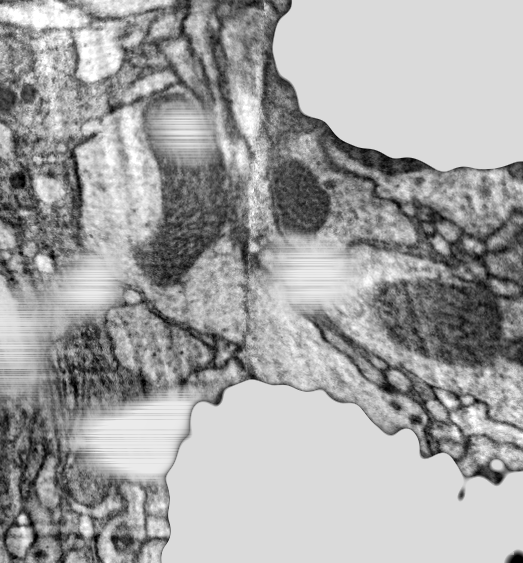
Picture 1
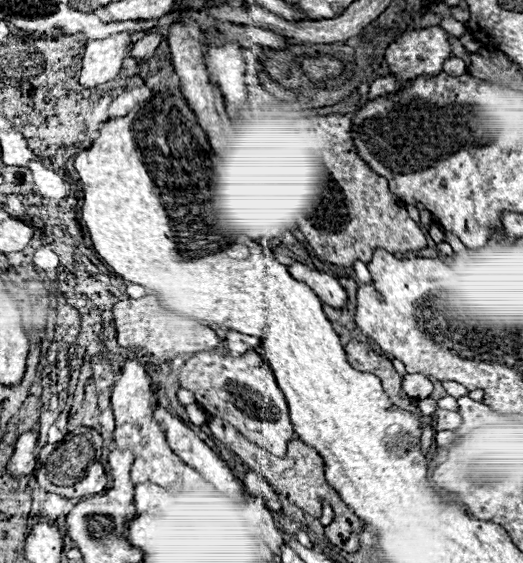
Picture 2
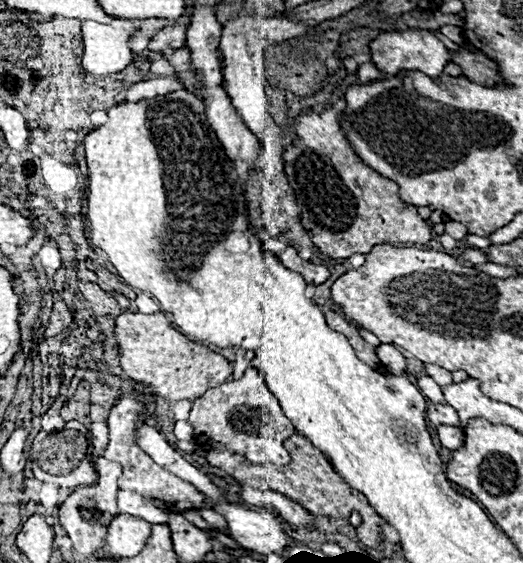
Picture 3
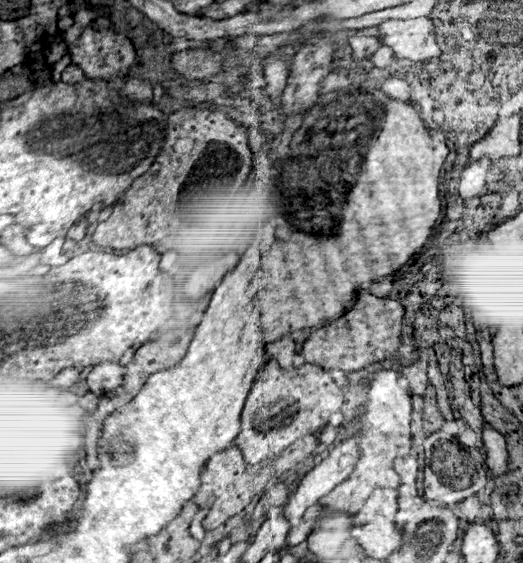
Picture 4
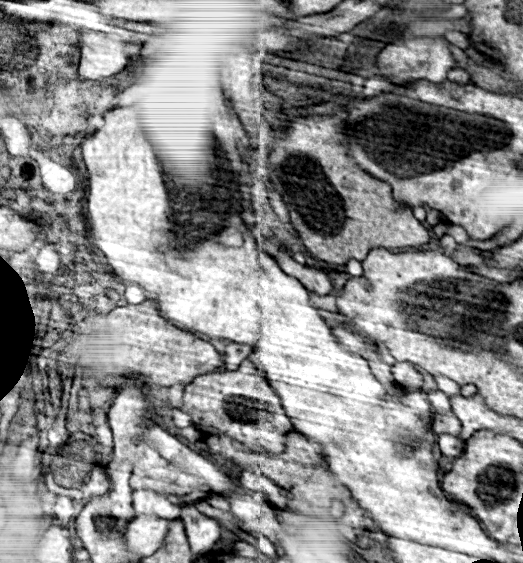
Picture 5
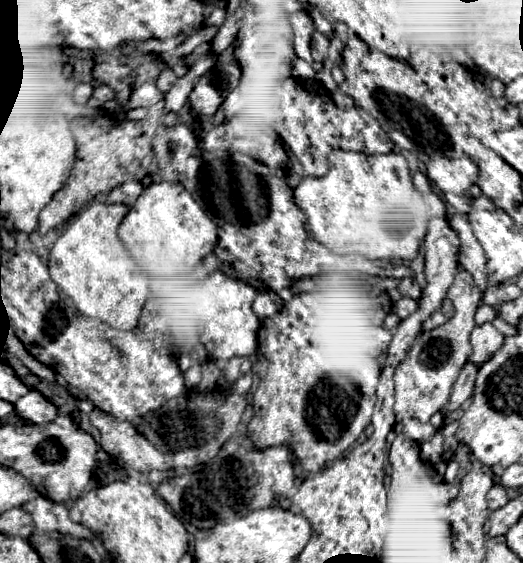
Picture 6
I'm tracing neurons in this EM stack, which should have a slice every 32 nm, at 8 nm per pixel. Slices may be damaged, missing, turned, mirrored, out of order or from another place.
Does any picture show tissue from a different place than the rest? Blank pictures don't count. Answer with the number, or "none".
6

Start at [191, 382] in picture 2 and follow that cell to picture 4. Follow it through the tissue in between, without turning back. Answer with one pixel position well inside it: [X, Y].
[280, 408]

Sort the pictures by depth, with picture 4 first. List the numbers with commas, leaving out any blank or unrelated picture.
4, 2, 5, 3, 1

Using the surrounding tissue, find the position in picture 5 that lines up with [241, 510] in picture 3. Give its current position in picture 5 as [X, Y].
[240, 495]

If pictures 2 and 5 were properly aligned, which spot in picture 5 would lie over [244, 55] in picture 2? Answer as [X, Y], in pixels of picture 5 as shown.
[253, 61]

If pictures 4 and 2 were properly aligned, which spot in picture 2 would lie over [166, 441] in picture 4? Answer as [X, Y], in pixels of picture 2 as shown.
[360, 435]

